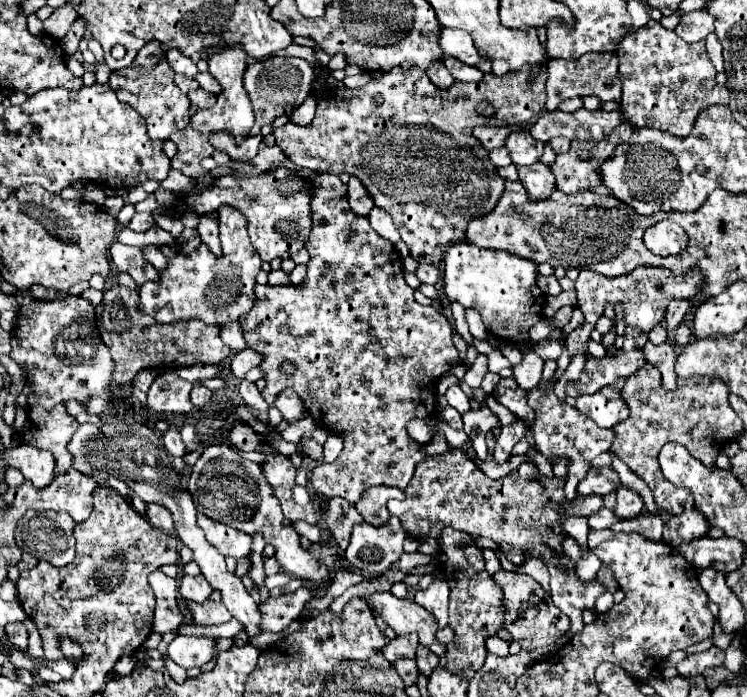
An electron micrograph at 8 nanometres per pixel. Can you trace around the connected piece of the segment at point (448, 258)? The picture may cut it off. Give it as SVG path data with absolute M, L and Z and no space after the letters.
M467 242L449 246L445 254L445 276L443 290L449 300L457 300L463 308L475 308L489 334L503 338L507 344L529 342L529 328L543 318L545 296L537 288L537 264L527 258L517 258L515 254L505 254L503 250L481 250L479 246Z

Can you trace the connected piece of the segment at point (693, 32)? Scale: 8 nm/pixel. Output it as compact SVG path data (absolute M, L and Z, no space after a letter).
M701 8L701 10L695 10L695 12L687 12L681 22L677 24L675 32L679 38L683 38L685 42L699 42L699 40L705 40L707 34L713 32L713 18L711 14Z

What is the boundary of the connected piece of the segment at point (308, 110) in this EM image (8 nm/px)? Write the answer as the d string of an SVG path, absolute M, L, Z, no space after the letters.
M309 96L307 98L307 102L303 102L297 110L293 110L293 114L289 116L289 120L293 122L293 124L301 124L301 126L305 126L305 124L309 124L311 120L313 120L313 116L315 116L315 98L313 96Z

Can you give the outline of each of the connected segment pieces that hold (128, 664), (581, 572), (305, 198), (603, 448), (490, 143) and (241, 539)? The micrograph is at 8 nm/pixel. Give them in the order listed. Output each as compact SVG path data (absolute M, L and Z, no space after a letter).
M131 654L129 658L121 658L121 660L117 662L117 666L113 668L113 672L121 674L121 676L127 676L127 674L135 668L135 662L137 662L137 654Z
M589 546L585 548L585 558L577 564L577 576L583 580L583 582L589 582L595 578L597 570L601 568L601 564L597 562L597 558L593 558L593 554L589 554Z
M269 168L265 174L253 178L221 176L209 190L187 198L187 210L195 214L215 212L221 204L231 204L243 216L247 216L251 244L255 246L263 262L271 262L285 252L295 254L305 246L305 238L309 238L309 184L305 182L305 178L299 178L299 174L293 174L285 168Z
M553 388L547 394L541 394L539 390L529 392L529 406L535 412L535 424L533 424L533 440L535 448L545 454L547 458L551 456L569 456L569 472L567 472L567 486L565 486L565 496L567 500L573 500L577 484L585 478L587 470L591 468L591 460L599 456L601 452L607 452L613 442L613 430L603 430L599 428L591 418L585 418L577 408L569 406L567 402L559 402Z
M477 126L473 130L473 136L487 148L501 148L505 144L505 138L511 134L509 126Z
M197 514L197 526L205 532L209 544L213 544L223 556L233 556L235 560L241 560L243 556L251 554L251 550L249 550L251 536L249 534L233 530L231 526L211 520L205 514Z

